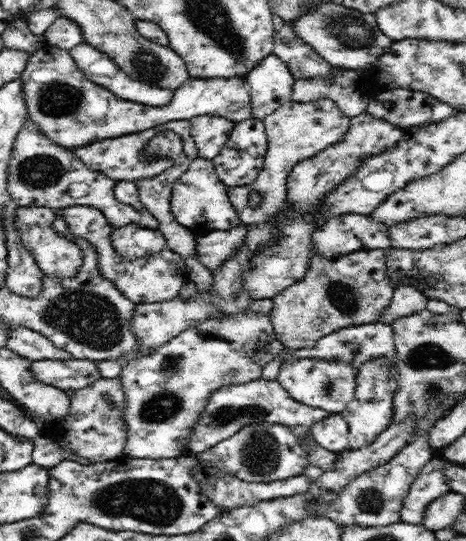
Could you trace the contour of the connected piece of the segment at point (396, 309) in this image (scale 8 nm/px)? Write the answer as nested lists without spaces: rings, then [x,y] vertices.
[[[411,285],[396,287],[389,307],[383,311],[379,321],[391,324],[395,318],[405,317],[407,314],[424,310],[427,307],[427,297]]]

